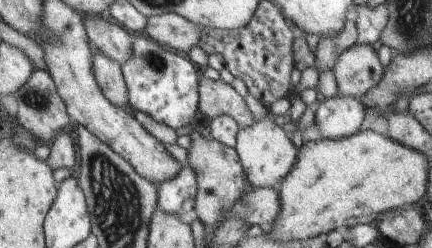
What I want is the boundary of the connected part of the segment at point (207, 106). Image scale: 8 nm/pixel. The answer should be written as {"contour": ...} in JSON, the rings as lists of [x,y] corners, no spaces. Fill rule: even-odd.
{"contour":[[[205,76],[200,77],[200,112],[202,112],[207,118],[215,120],[219,116],[232,116],[237,120],[240,128],[251,128],[253,124],[256,123],[256,120],[253,119],[253,114],[247,106],[247,102],[243,100],[243,96],[227,82],[224,82],[222,79],[209,80]]]}

